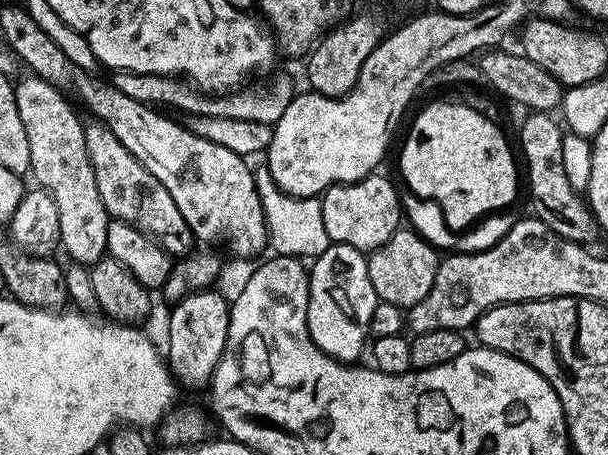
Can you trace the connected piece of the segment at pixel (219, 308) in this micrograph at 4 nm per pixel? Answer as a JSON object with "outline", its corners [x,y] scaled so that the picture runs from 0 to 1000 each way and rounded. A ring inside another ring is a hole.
{"outline":[[[337,637],[313,646],[304,659],[294,659],[281,684],[283,697],[276,703],[273,798],[285,829],[298,846],[311,844],[316,853],[326,851],[327,844],[340,846],[372,760],[377,662],[368,662],[355,637]]]}

